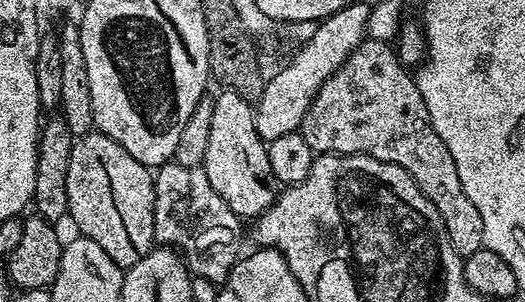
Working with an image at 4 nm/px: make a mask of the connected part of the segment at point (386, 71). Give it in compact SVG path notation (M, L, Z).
M388 40L362 41L358 49L325 80L323 87L319 87L299 132L303 139L307 139L307 147L311 147L314 154L367 155L371 159L403 167L403 171L415 179L419 191L423 191L423 195L427 195L429 202L439 211L447 239L451 239L451 247L455 247L459 256L464 259L486 248L487 238L483 235L483 218L479 215L479 207L467 199L467 191L463 191L463 183L459 183L459 171L455 171L455 159L451 159L447 143L443 143L443 139L435 135L435 127L431 127L431 115L427 115L427 107L423 103L423 95L419 95L414 74L400 60L396 48Z

